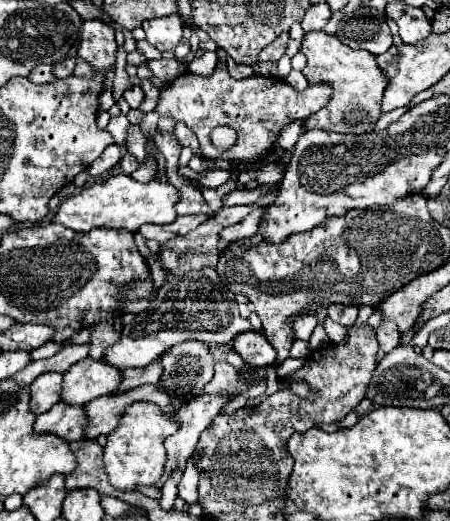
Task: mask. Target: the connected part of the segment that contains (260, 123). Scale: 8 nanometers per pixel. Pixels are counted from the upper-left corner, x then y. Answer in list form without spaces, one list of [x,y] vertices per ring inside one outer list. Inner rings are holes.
[[[219,58],[211,76],[199,76],[193,72],[185,72],[181,74],[181,78],[173,80],[169,88],[161,92],[157,112],[161,116],[171,116],[173,120],[185,122],[199,138],[203,158],[207,160],[213,160],[213,158],[247,160],[247,158],[255,158],[255,156],[269,152],[273,142],[279,136],[279,130],[285,124],[297,118],[309,118],[311,114],[321,110],[321,106],[329,102],[329,94],[333,94],[329,86],[309,86],[307,90],[297,92],[279,78],[265,78],[259,74],[253,74],[245,80],[235,80],[227,72],[225,58]],[[223,124],[231,126],[239,134],[237,144],[225,152],[217,150],[209,138],[211,130]]]

